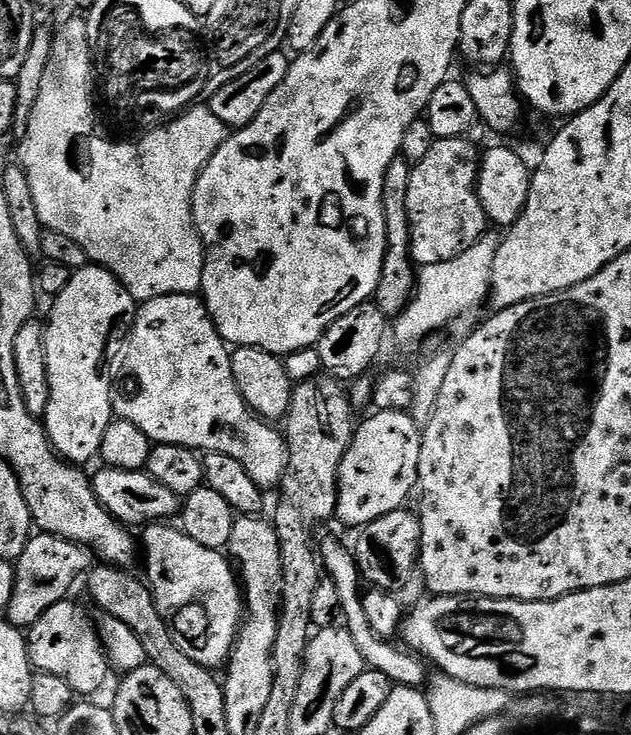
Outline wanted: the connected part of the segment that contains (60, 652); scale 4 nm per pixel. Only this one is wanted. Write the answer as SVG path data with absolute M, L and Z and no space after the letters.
M71 599L58 602L50 606L31 628L27 629L28 661L32 663L37 673L55 674L70 686L73 694L88 698L91 692L96 692L108 680L110 665L108 655L104 652L104 646L100 642L97 629L88 621L88 616L72 604Z

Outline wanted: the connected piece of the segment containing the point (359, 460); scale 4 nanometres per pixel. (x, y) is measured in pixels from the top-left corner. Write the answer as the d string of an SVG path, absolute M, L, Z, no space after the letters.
M373 411L369 420L359 421L352 441L342 458L338 474L337 521L349 524L353 530L374 522L391 512L401 511L408 500L408 491L418 484L418 458L422 429L407 411Z

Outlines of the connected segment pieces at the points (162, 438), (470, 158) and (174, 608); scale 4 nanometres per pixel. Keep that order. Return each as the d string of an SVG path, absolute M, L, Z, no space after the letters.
M199 295L163 296L143 301L137 307L136 321L127 333L123 360L124 365L118 368L112 382L112 411L119 419L134 422L153 445L173 444L201 453L230 454L230 458L246 466L250 478L265 490L271 490L283 481L284 471L288 468L285 437L281 429L280 432L276 429L279 427L260 419L242 398L230 370L229 345L220 336L207 304Z
M463 136L436 139L426 158L412 168L406 206L412 235L412 258L417 265L458 258L458 254L470 250L489 227L488 215L482 210L482 202L476 193L482 152L470 141Z
M157 522L143 529L142 564L144 560L148 571L146 583L152 589L158 614L162 614L182 654L194 658L194 662L204 668L223 669L244 619L242 585L223 551L198 546L194 538L172 526L168 522Z

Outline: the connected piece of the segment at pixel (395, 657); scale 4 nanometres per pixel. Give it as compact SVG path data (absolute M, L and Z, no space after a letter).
M328 536L319 541L318 555L323 571L326 573L327 579L334 582L334 586L338 586L338 600L340 602L341 617L344 621L344 627L347 629L352 638L354 638L355 646L362 653L362 658L367 667L379 670L380 673L386 674L395 685L401 687L423 687L427 683L428 669L427 665L413 653L405 649L398 650L394 648L394 644L381 639L380 636L374 634L373 627L367 621L365 606L362 597L362 577L360 567L356 565L356 558L351 547L348 548L340 540Z

